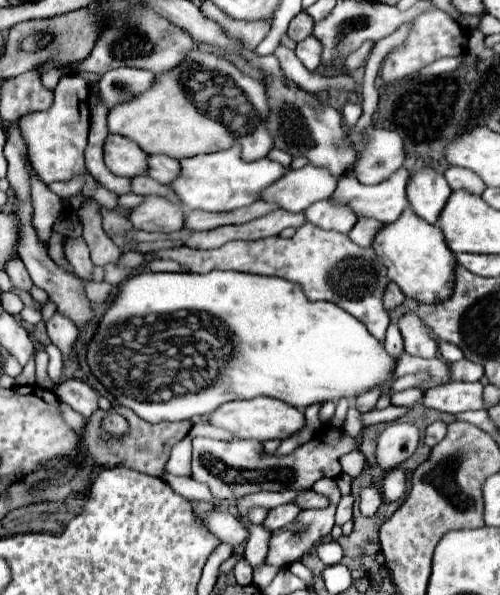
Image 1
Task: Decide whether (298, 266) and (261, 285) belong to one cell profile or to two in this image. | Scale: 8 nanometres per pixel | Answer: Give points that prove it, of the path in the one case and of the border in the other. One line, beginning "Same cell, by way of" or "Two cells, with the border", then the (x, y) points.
Two cells, with the border (209, 272), (212, 270), (233, 270), (264, 276), (279, 276), (280, 278), (301, 284), (308, 300), (328, 301), (337, 305)

